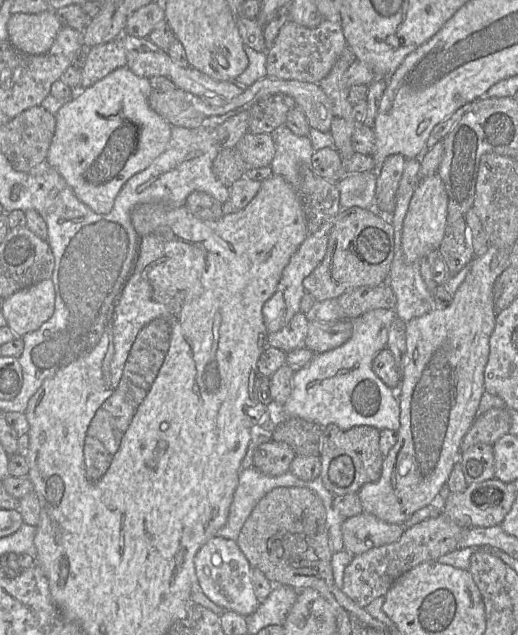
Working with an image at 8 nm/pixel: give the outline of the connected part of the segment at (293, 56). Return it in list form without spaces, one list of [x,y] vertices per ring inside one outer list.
[[[324,19],[316,28],[307,28],[289,20],[280,28],[272,47],[266,53],[266,77],[319,83],[329,74],[347,46],[339,20]]]

